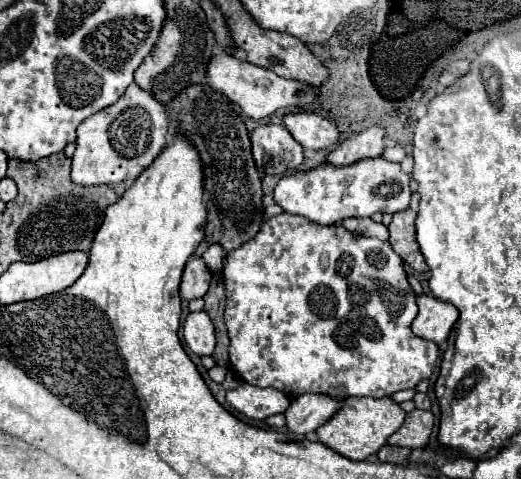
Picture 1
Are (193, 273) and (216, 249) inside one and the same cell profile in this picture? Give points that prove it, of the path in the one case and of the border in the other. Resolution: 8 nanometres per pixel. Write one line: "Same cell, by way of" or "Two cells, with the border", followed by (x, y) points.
Two cells, with the border (201, 257), (204, 259), (204, 262), (206, 262), (208, 268), (211, 270), (211, 273), (215, 277)

